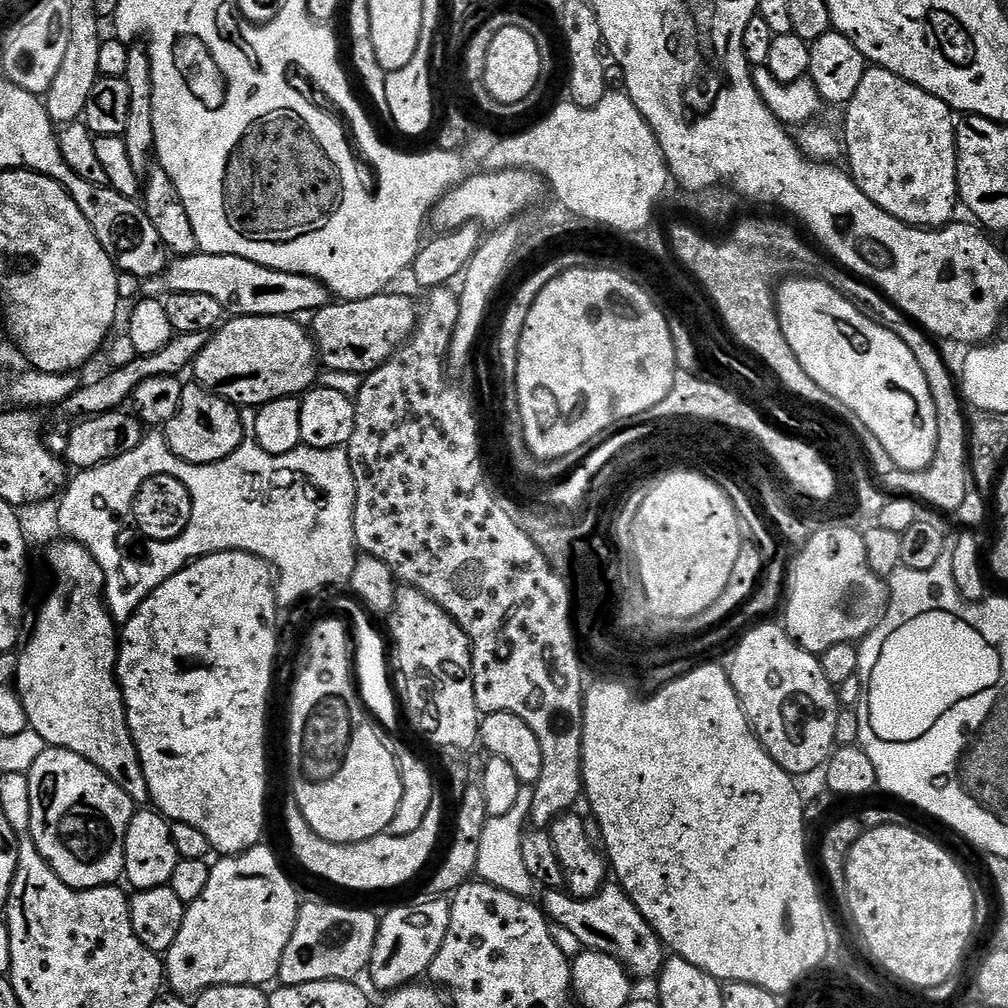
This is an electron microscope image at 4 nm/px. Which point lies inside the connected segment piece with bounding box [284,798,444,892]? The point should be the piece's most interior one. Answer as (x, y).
(382, 862)

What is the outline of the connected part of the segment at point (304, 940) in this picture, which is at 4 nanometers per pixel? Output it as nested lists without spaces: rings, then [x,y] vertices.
[[[301,903],[300,913],[294,926],[294,934],[290,934],[290,942],[286,942],[286,950],[280,963],[279,983],[283,987],[302,986],[310,982],[323,980],[357,979],[356,975],[367,969],[370,954],[374,950],[374,938],[380,925],[377,913],[367,912],[364,908],[343,908],[340,904],[307,904]]]

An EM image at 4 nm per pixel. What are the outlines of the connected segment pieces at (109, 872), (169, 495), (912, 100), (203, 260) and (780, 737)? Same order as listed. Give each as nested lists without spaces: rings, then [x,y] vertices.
[[[45,747],[42,758],[38,758],[38,762],[34,762],[34,766],[26,775],[30,782],[30,826],[28,831],[32,833],[32,841],[38,854],[42,854],[42,858],[52,867],[54,874],[58,874],[58,878],[62,878],[62,882],[66,882],[68,888],[107,888],[115,885],[124,874],[126,830],[130,830],[130,818],[134,811],[133,802],[126,794],[126,790],[122,790],[122,786],[118,786],[102,770],[98,770],[98,766],[94,766],[86,758],[65,748]]]
[[[158,472],[146,476],[130,494],[128,508],[114,514],[114,538],[118,552],[150,552],[152,546],[172,544],[190,530],[190,488],[176,474]]]
[[[868,66],[864,69],[864,77],[858,90],[854,90],[854,98],[843,109],[844,132],[842,131],[842,148],[848,152],[847,171],[852,180],[886,214],[898,218],[913,228],[939,230],[945,224],[953,223],[952,216],[958,209],[958,193],[956,190],[956,126],[957,117],[952,108],[942,102],[942,98],[934,98],[934,94],[926,94],[918,86],[906,82],[906,78],[898,78],[898,74],[890,74],[890,70]]]
[[[197,251],[192,256],[169,259],[168,267],[164,269],[162,275],[143,281],[142,292],[149,300],[158,300],[165,294],[173,292],[207,294],[210,298],[216,299],[218,306],[222,306],[225,313],[232,318],[237,316],[291,316],[296,318],[301,315],[299,312],[311,314],[319,308],[325,308],[330,303],[329,290],[320,280],[302,274],[290,274],[266,266],[258,266],[258,262],[250,262],[234,254],[210,254],[202,251]]]
[[[772,622],[757,623],[739,637],[732,665],[727,665],[726,671],[760,745],[768,751],[770,758],[774,758],[774,762],[778,762],[778,766],[782,766],[782,770],[789,772],[793,778],[801,778],[807,772],[819,773],[834,751],[840,713],[838,692],[826,678],[819,659],[813,653],[796,643],[779,623],[768,623]]]

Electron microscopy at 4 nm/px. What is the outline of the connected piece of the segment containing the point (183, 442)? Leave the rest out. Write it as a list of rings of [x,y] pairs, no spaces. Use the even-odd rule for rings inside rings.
[[[185,383],[182,402],[178,402],[178,414],[174,414],[166,425],[170,450],[187,464],[209,464],[234,454],[234,450],[238,450],[240,443],[246,439],[246,420],[244,424],[240,412],[237,405],[206,391],[202,385]]]

